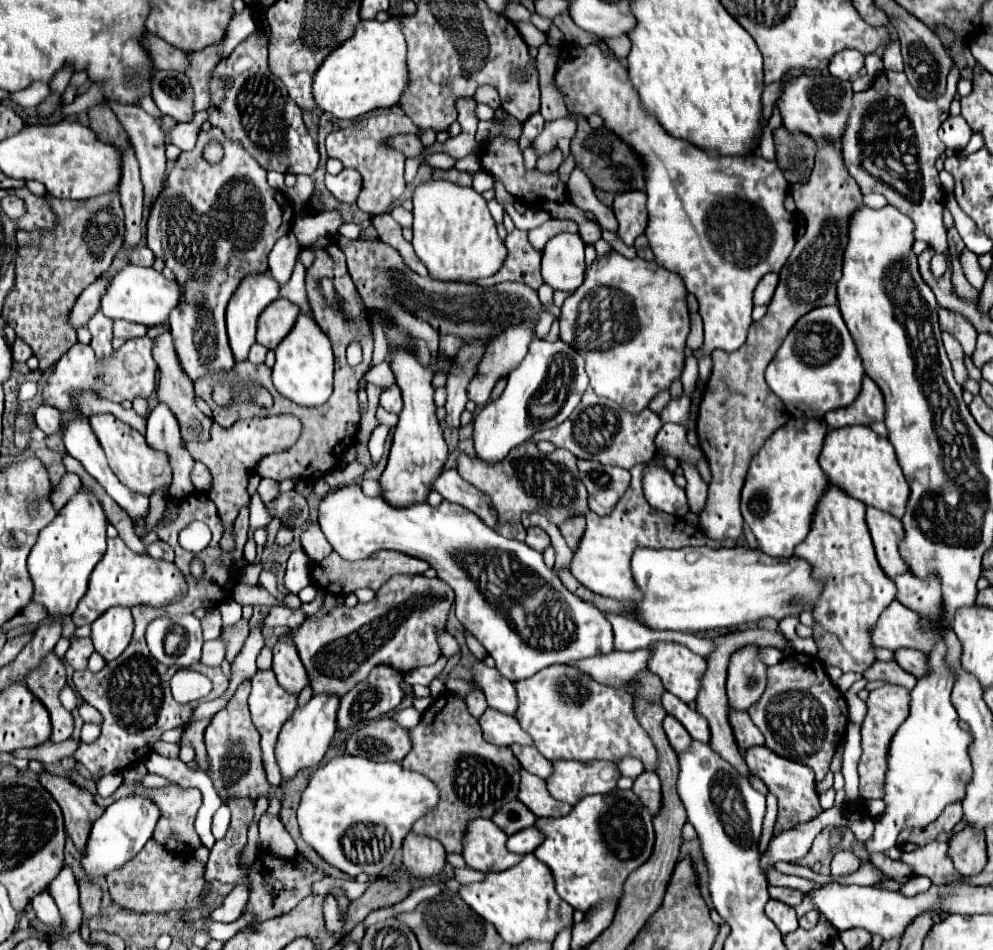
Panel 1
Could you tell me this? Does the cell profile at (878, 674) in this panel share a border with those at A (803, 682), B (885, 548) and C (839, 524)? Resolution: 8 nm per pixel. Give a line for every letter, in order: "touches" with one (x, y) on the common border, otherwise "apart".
A: apart
B: apart
C: touches (869, 666)

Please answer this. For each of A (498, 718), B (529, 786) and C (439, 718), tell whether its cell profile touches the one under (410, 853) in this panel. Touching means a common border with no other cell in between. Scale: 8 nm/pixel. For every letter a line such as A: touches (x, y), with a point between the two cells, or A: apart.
A: apart
B: apart
C: touches (432, 838)

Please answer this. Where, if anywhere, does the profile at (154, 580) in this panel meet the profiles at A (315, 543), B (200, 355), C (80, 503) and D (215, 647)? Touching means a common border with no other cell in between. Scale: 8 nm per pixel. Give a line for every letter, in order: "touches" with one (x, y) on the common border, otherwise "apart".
A: apart
B: apart
C: touches (90, 575)
D: apart

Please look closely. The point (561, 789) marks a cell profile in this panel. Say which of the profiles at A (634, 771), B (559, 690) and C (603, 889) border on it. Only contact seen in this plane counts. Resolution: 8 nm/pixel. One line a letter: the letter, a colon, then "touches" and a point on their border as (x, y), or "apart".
A: touches (619, 769)
B: touches (586, 761)
C: touches (593, 794)

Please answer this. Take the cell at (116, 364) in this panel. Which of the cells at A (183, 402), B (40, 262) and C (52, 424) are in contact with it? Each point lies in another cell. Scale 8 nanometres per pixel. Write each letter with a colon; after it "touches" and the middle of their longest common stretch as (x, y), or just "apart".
A: touches (153, 356)
B: touches (65, 352)
C: touches (54, 408)

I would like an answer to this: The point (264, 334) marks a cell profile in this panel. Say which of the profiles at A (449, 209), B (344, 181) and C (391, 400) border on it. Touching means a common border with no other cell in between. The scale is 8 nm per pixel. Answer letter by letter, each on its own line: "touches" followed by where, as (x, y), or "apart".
A: apart
B: apart
C: apart

